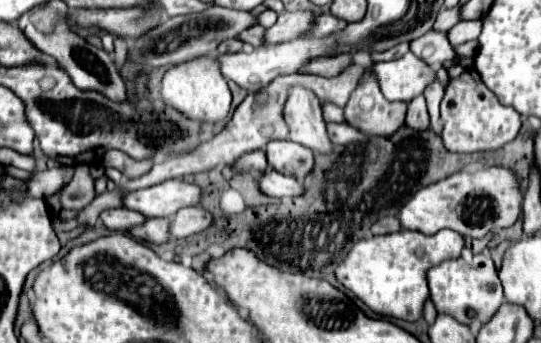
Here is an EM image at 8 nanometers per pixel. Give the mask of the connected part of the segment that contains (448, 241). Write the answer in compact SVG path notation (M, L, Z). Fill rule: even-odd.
M402 229L390 235L368 237L358 241L358 245L354 245L354 249L346 255L346 261L342 261L342 265L338 265L336 269L336 277L344 287L356 293L374 313L404 321L418 321L430 295L426 283L428 269L446 259L458 259L462 247L462 235L450 229L444 229L436 235ZM418 251L422 253L418 255Z

